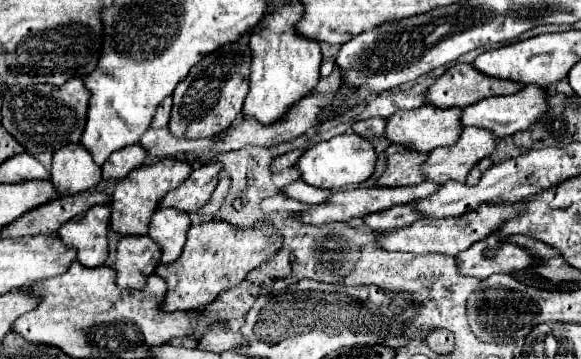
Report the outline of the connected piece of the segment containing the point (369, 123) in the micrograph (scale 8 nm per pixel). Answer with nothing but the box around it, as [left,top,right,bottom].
[353,118,385,138]

